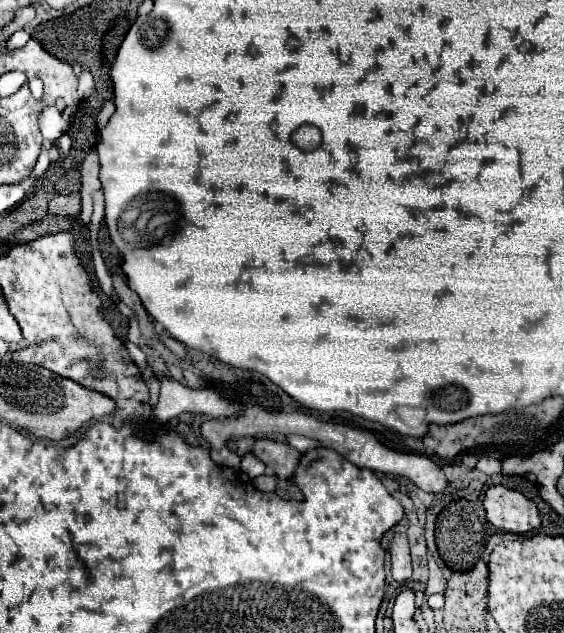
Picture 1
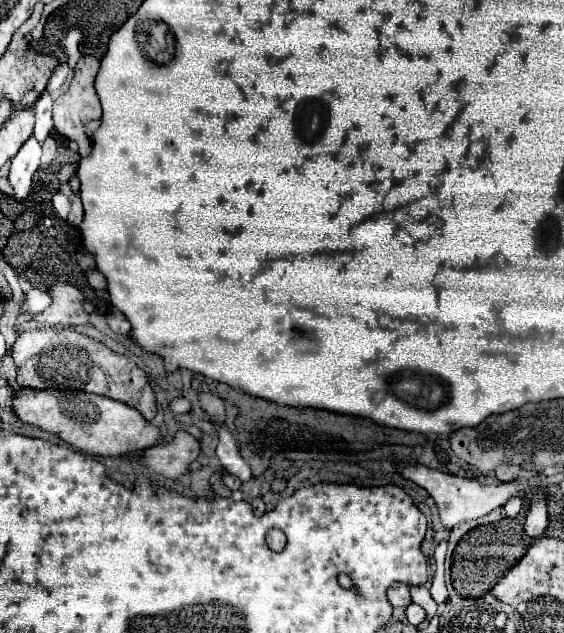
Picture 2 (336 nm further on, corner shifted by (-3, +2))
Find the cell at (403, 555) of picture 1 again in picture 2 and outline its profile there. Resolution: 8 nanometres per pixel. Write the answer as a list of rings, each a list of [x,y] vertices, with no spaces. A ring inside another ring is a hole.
[[[393,583],[387,591],[387,599],[393,607],[407,607],[411,605],[411,597],[409,597],[409,585],[405,583]]]

